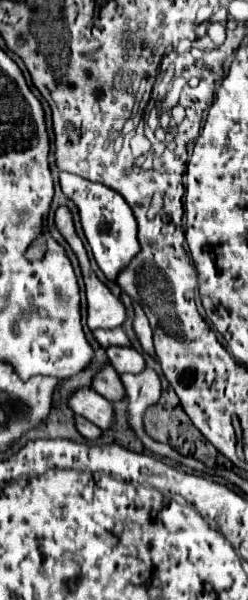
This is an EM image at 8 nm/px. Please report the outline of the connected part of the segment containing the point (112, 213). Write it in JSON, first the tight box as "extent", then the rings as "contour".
{"extent":[59,172,139,280],"contour":[[[61,172],[59,184],[63,194],[73,200],[73,204],[79,210],[79,220],[85,232],[85,238],[91,246],[93,258],[107,280],[115,280],[117,272],[129,264],[129,260],[139,252],[139,240],[137,240],[137,222],[129,208],[129,204],[111,188],[103,184],[95,184],[83,178],[77,178],[75,174]]]}

